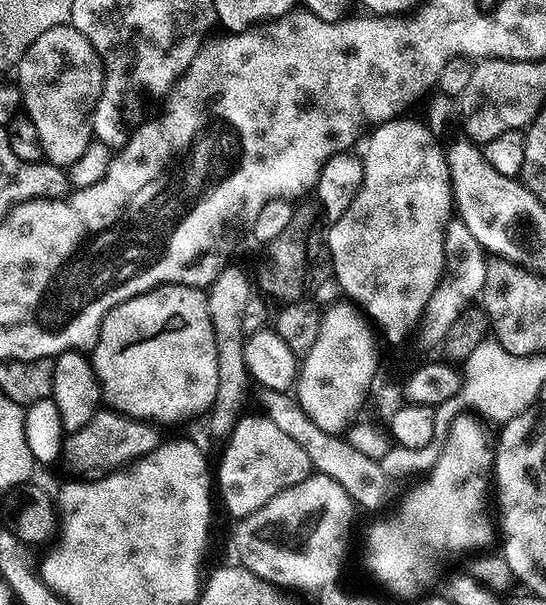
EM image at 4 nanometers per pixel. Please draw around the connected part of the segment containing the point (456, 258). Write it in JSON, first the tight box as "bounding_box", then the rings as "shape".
{"bounding_box":[418,219,489,349],"shape":[[[460,219],[457,224],[448,221],[448,225],[444,228],[444,277],[440,279],[434,290],[432,301],[426,306],[418,326],[418,335],[420,334],[430,347],[439,349],[443,345],[450,326],[454,326],[454,322],[458,322],[464,309],[473,307],[475,300],[472,299],[475,296],[477,299],[483,293],[489,259],[488,252],[470,234]]]}

